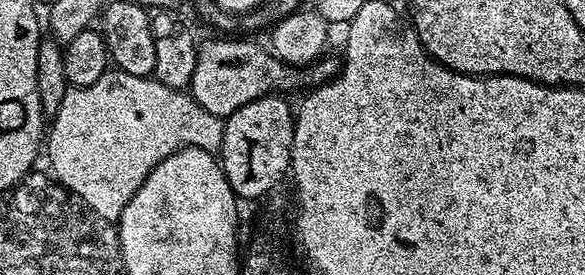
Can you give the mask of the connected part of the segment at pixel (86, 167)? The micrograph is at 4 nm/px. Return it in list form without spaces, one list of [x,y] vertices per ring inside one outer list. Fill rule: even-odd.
[[[109,68],[102,76],[98,76],[98,80],[94,80],[94,84],[73,86],[66,92],[66,96],[62,96],[62,105],[58,107],[58,112],[55,116],[50,119],[50,125],[46,130],[46,158],[48,154],[48,162],[52,165],[50,166],[50,174],[59,175],[59,178],[63,178],[62,185],[66,189],[72,186],[75,194],[84,194],[84,197],[88,198],[88,201],[92,202],[92,205],[96,206],[97,210],[100,210],[105,217],[115,217],[119,213],[120,206],[123,206],[124,201],[127,201],[128,194],[132,193],[132,190],[142,188],[146,176],[150,176],[152,169],[162,160],[166,160],[166,156],[178,152],[183,146],[193,146],[194,148],[202,148],[213,152],[219,151],[222,144],[223,131],[224,119],[214,116],[214,112],[206,112],[206,108],[202,108],[202,104],[195,102],[191,93],[166,88],[166,84],[162,84],[155,76],[146,78],[130,76],[130,72]]]

